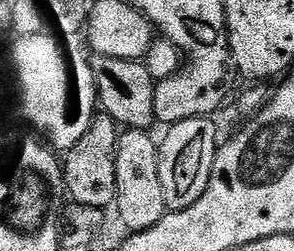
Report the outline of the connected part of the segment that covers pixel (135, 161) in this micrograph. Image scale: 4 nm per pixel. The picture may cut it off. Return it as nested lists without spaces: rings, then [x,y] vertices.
[[[127,129],[118,140],[116,207],[118,206],[118,214],[122,217],[123,224],[127,226],[127,231],[130,232],[152,228],[156,224],[160,224],[160,220],[168,213],[164,184],[160,182],[159,143],[150,133],[149,129]]]

